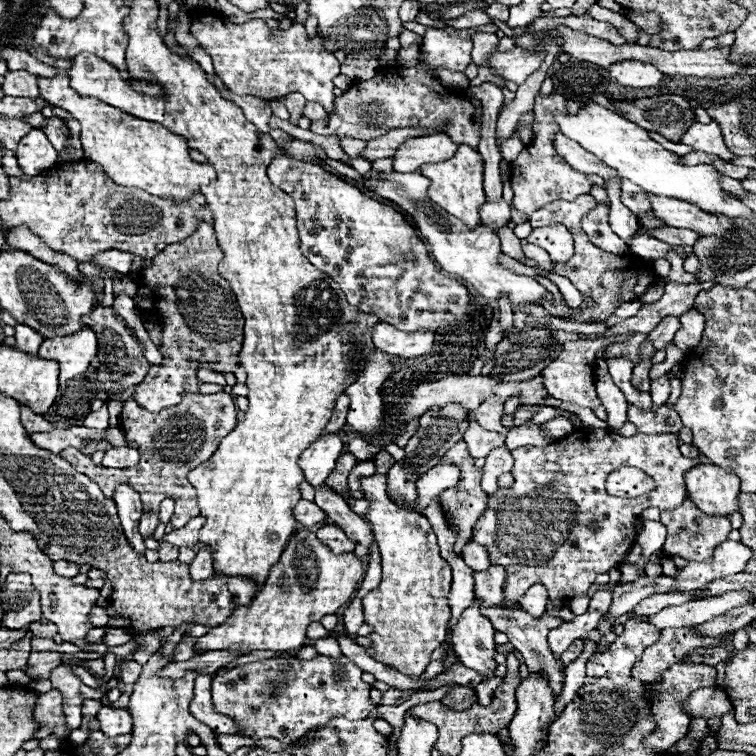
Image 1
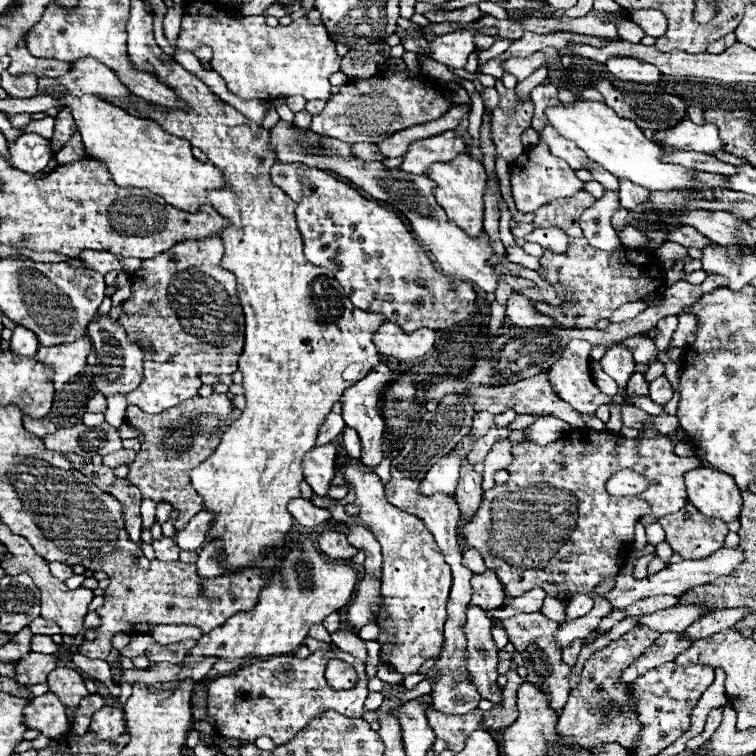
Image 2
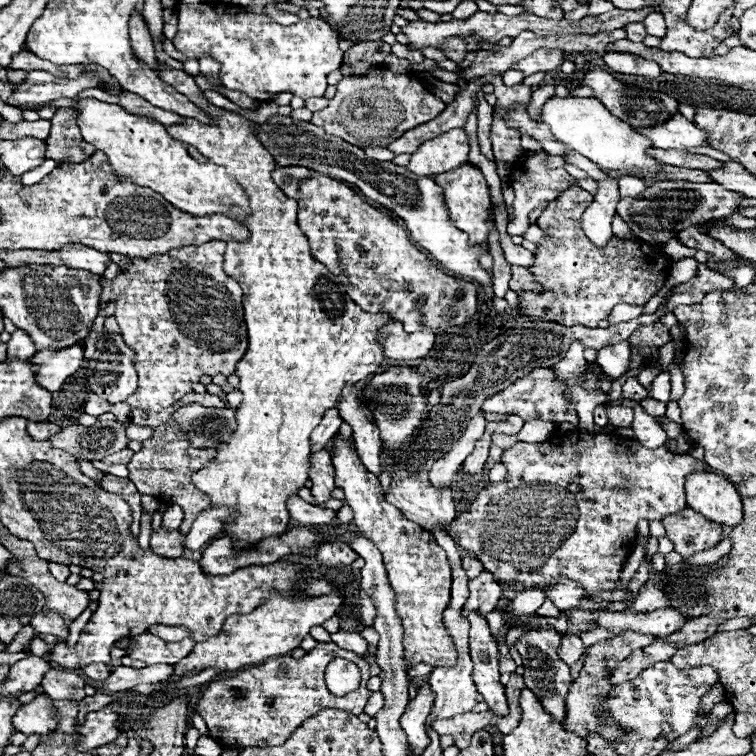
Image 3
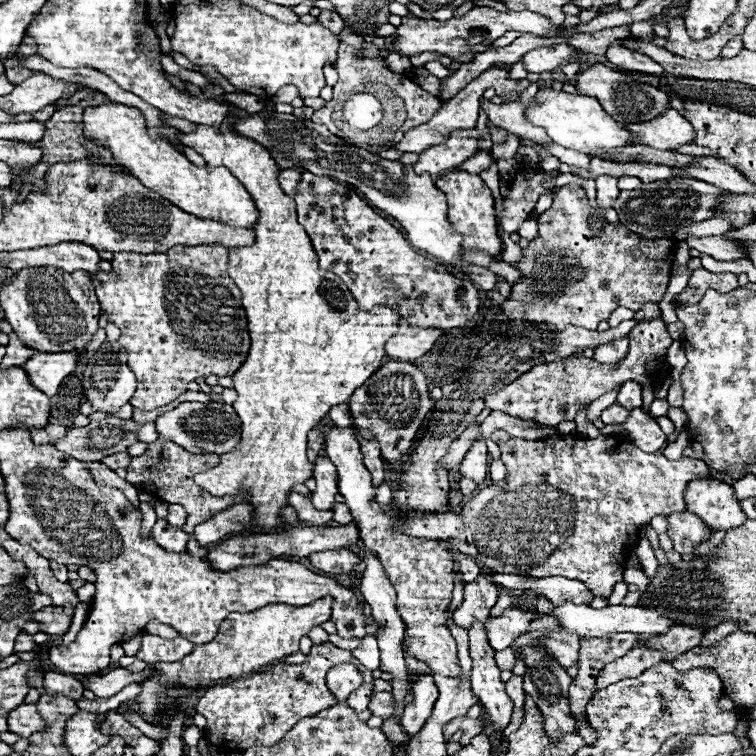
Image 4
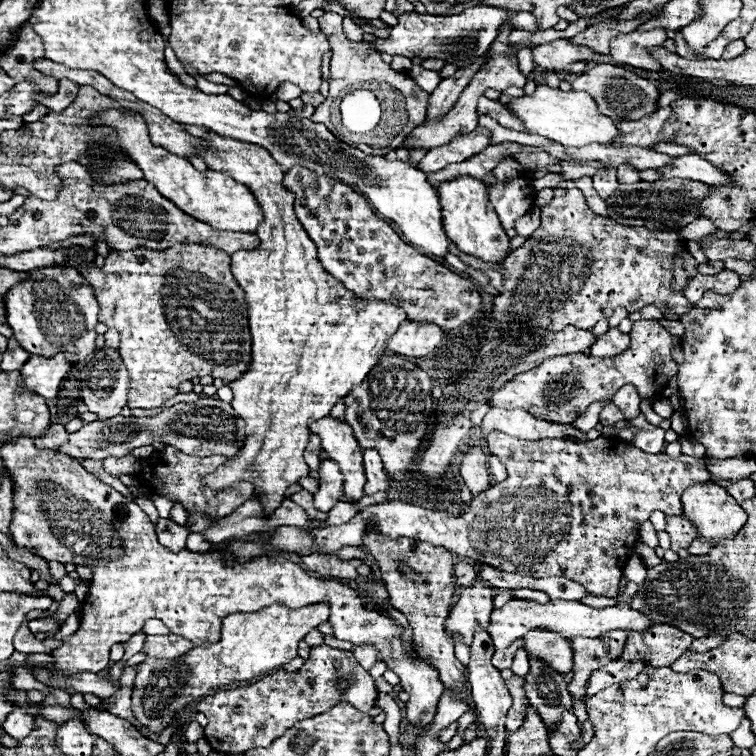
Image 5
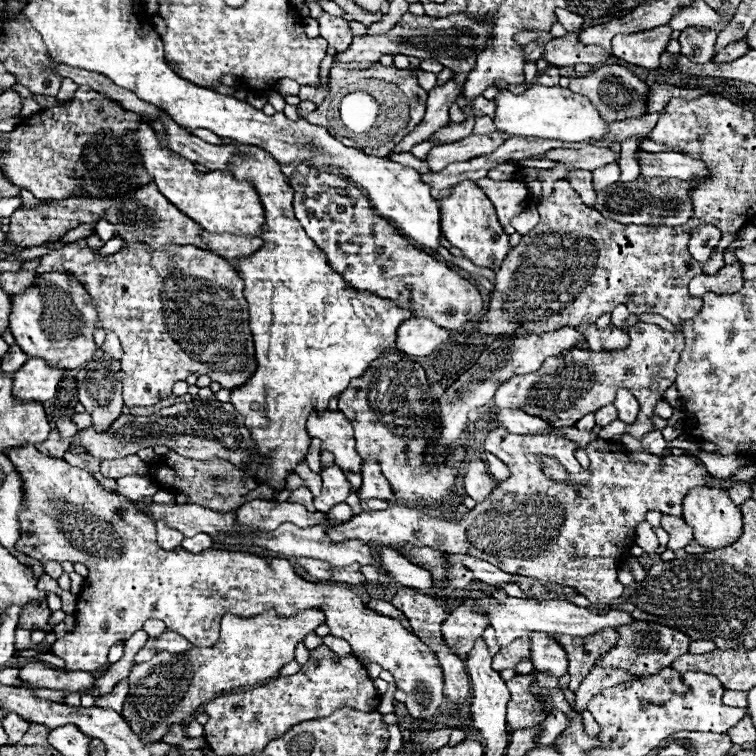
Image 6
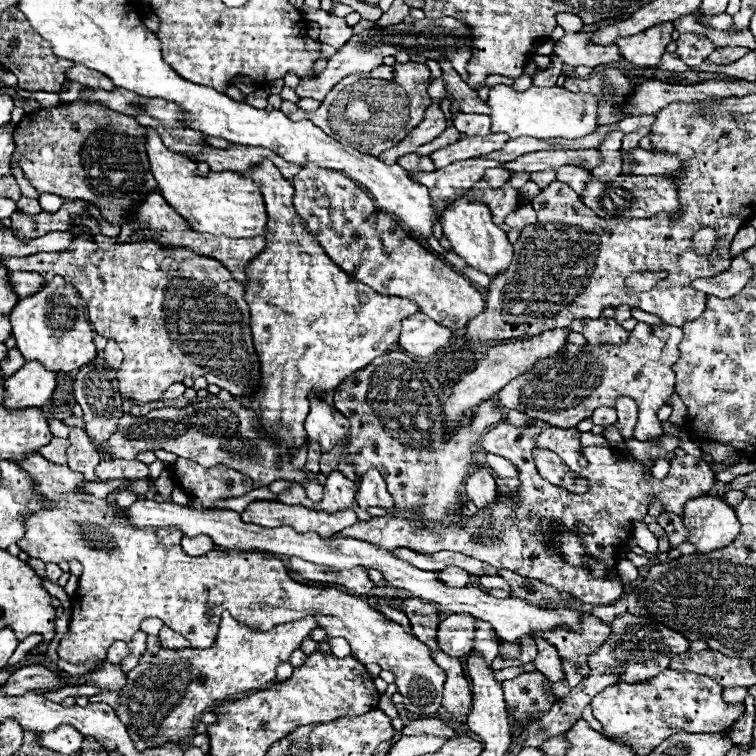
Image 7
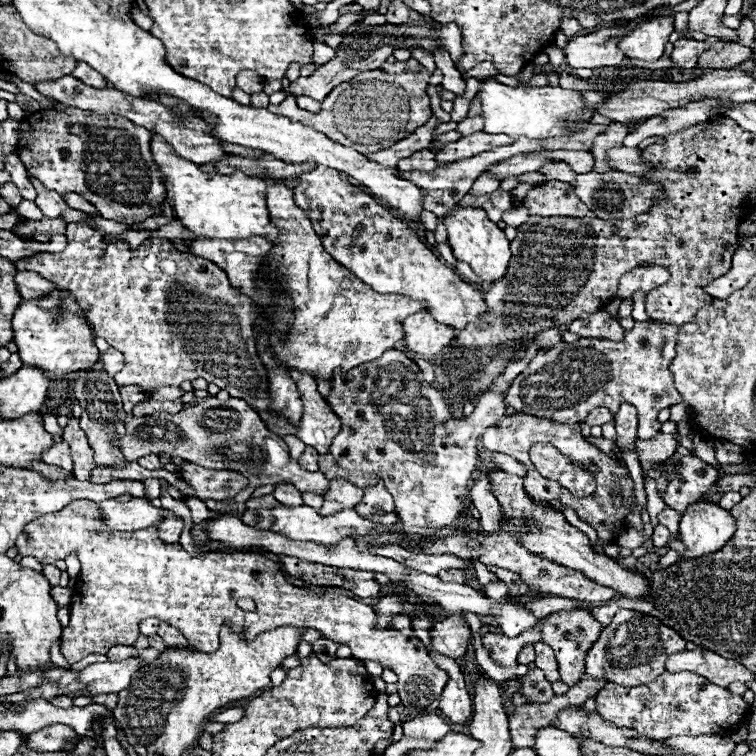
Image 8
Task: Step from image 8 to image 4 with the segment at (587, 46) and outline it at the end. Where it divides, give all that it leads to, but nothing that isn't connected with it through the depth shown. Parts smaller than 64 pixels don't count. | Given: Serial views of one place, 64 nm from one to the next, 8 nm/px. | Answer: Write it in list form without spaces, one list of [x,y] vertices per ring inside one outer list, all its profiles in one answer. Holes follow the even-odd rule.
[[[558,44],[552,48],[536,48],[532,52],[526,54],[526,58],[522,60],[528,72],[554,72],[558,68],[562,68],[564,64],[568,64],[568,60],[576,54],[574,48],[566,46],[566,44]]]

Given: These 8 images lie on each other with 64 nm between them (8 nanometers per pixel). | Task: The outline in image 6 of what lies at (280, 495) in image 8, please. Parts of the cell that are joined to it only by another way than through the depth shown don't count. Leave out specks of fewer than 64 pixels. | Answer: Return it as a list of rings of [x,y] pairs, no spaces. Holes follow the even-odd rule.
[[[296,488],[296,490],[290,494],[288,502],[298,502],[298,504],[306,506],[308,512],[316,512],[314,506],[312,506],[312,498],[314,498],[314,496],[312,496],[312,492],[310,492],[308,488]]]

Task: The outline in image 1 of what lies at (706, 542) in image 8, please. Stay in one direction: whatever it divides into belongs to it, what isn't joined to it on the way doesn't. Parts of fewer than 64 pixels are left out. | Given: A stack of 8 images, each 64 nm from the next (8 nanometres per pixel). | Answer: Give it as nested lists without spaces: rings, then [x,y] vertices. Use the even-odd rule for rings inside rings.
[[[712,462],[700,464],[684,474],[688,496],[694,504],[714,516],[730,516],[738,510],[738,478]]]

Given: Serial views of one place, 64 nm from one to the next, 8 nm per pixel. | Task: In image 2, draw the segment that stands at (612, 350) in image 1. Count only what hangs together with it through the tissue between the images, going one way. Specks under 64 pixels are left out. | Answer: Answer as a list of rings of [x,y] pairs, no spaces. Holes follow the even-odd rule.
[[[644,334],[626,338],[626,340],[622,342],[622,346],[626,346],[626,348],[632,352],[636,364],[650,364],[650,362],[654,362],[656,356],[658,356],[656,346],[654,346],[652,340],[650,340],[648,336],[644,336]]]

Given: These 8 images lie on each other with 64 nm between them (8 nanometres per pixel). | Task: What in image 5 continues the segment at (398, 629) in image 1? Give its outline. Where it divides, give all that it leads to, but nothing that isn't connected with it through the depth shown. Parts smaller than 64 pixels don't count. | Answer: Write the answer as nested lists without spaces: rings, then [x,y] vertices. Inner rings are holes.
[[[326,416],[318,422],[312,422],[310,432],[320,436],[328,458],[338,462],[340,472],[344,474],[344,494],[350,498],[352,506],[358,506],[360,498],[364,496],[366,474],[362,466],[362,450],[354,438],[352,428],[336,418]],[[370,526],[364,534],[364,546],[376,560],[382,578],[388,586],[392,606],[400,610],[414,632],[414,648],[420,658],[432,662],[432,666],[438,670],[440,680],[448,684],[452,690],[464,690],[466,688],[466,668],[458,662],[454,656],[454,640],[448,636],[444,622],[448,618],[452,600],[454,600],[454,578],[452,578],[452,566],[454,566],[454,556],[444,550],[442,546],[432,546],[428,542],[412,540],[412,538],[398,538],[398,540],[388,540],[384,538],[382,532],[376,530],[376,526]],[[402,566],[412,568],[418,578],[412,580],[402,572]]]

